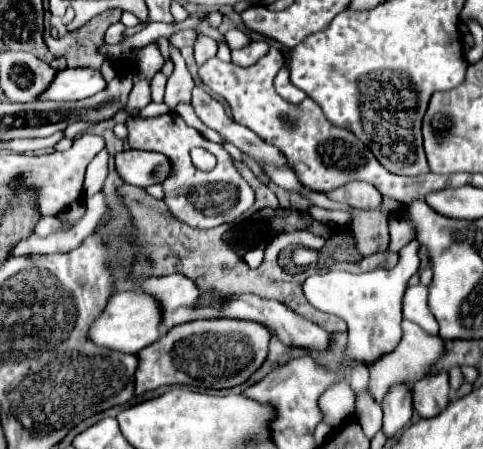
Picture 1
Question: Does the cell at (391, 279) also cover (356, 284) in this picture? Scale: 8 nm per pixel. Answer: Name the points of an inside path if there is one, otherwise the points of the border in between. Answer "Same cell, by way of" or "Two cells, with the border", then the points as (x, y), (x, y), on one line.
Same cell, by way of (375, 283)

